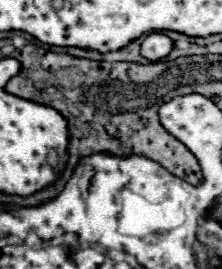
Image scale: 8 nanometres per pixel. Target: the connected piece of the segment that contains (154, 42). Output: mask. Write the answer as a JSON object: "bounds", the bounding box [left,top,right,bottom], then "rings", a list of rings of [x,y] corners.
{"bounds":[140,33,172,61],"rings":[[[150,33],[140,45],[140,53],[150,61],[160,61],[172,51],[172,41],[164,33]]]}

